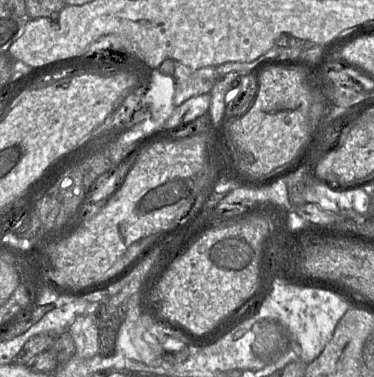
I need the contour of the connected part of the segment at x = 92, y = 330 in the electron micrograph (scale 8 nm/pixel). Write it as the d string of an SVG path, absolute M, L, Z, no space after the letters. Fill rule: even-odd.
M78 316L68 331L74 340L78 357L92 358L99 354L98 327L92 316Z

